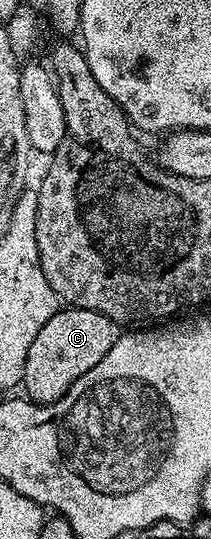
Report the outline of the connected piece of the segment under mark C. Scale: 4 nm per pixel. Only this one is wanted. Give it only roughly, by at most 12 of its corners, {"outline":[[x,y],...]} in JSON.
{"outline":[[70,306],[41,327],[21,388],[60,400],[109,354],[120,325]]}

